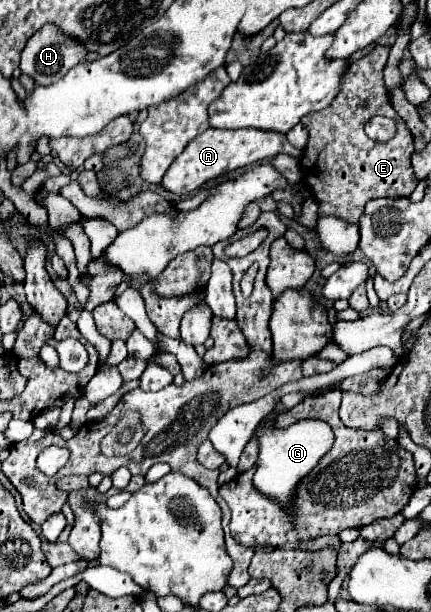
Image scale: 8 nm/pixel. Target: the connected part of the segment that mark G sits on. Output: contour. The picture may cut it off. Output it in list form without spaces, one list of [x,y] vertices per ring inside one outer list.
[[[272,411],[272,415],[268,415],[268,419],[256,429],[258,459],[256,459],[256,473],[254,473],[252,483],[262,495],[276,501],[284,509],[284,507],[292,507],[300,481],[332,449],[334,431],[326,421],[320,421],[320,419],[302,419],[288,427],[278,429],[274,415],[276,413]]]

